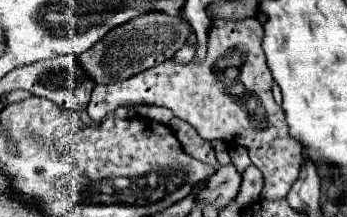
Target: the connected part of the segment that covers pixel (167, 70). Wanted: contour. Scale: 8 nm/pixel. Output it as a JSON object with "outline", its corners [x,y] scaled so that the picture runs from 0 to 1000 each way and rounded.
{"outline":[[[738,74],[720,92],[674,92],[674,101],[622,92],[605,120],[599,249],[582,295],[565,295],[565,286],[501,295],[496,276],[484,276],[473,295],[455,295],[432,323],[415,323],[380,350],[380,369],[352,369],[346,387],[277,387],[248,516],[271,553],[300,553],[340,488],[363,488],[363,498],[403,488],[403,479],[478,488],[501,516],[501,535],[548,562],[588,645],[628,636],[657,673],[686,673],[686,664],[709,673],[720,691],[726,756],[749,774],[767,820],[755,912],[778,912],[778,922],[824,912],[876,747],[876,664],[865,664],[847,627],[830,618],[830,562],[818,553],[818,507],[784,461],[784,341],[767,304],[767,267],[749,194],[755,194],[755,111]]]}

